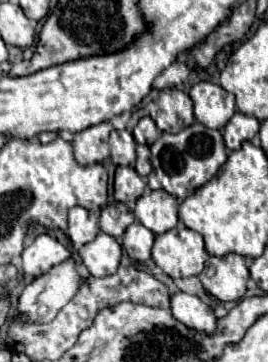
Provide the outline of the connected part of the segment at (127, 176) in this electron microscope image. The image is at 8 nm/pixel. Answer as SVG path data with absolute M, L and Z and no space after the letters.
M117 168L114 176L114 199L117 202L127 204L131 210L135 206L135 200L145 192L147 184L145 180L131 168Z

